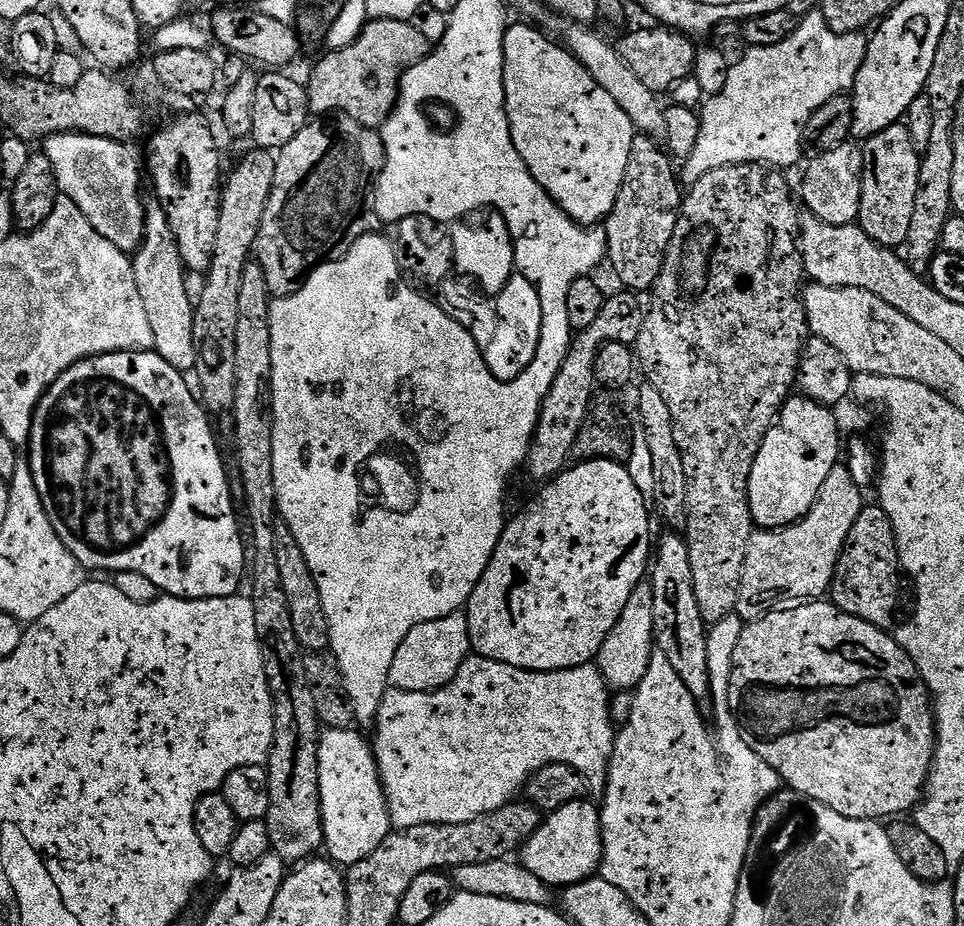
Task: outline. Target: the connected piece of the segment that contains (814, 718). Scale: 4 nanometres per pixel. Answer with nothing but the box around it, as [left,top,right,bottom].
[728,602,934,821]

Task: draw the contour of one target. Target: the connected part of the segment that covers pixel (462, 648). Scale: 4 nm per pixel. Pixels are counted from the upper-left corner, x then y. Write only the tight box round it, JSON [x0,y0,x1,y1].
[388,611,471,692]

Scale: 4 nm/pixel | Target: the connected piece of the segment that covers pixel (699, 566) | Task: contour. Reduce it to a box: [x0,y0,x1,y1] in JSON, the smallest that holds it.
[634,164,809,626]

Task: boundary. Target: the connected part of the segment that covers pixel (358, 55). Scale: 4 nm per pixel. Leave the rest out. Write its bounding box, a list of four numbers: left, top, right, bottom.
[306,19,430,129]

